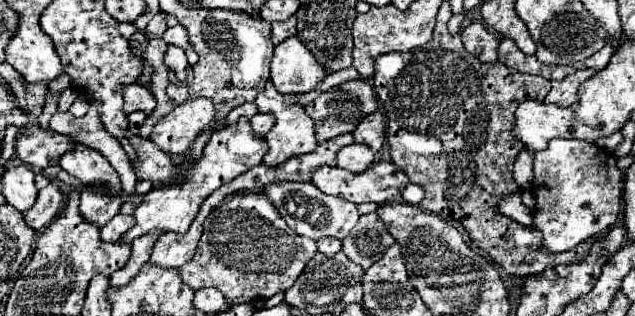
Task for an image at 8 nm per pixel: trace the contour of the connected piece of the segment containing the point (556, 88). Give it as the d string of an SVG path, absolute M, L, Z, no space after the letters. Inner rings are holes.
M581 68L569 76L565 76L563 80L555 80L551 82L551 90L545 98L547 104L555 104L555 106L571 106L577 100L577 88L583 80L591 78L595 74L595 68Z

